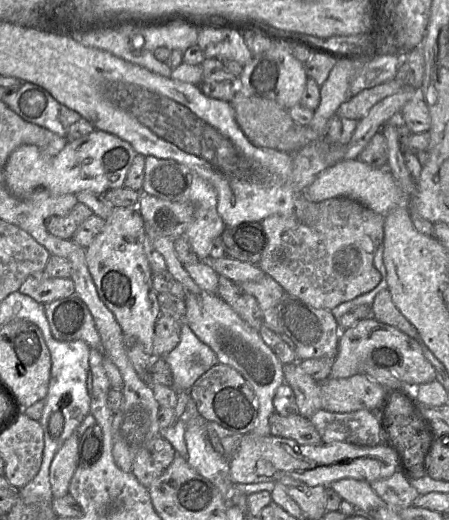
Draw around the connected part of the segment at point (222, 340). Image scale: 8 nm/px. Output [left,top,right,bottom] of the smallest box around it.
[146,228,285,436]

